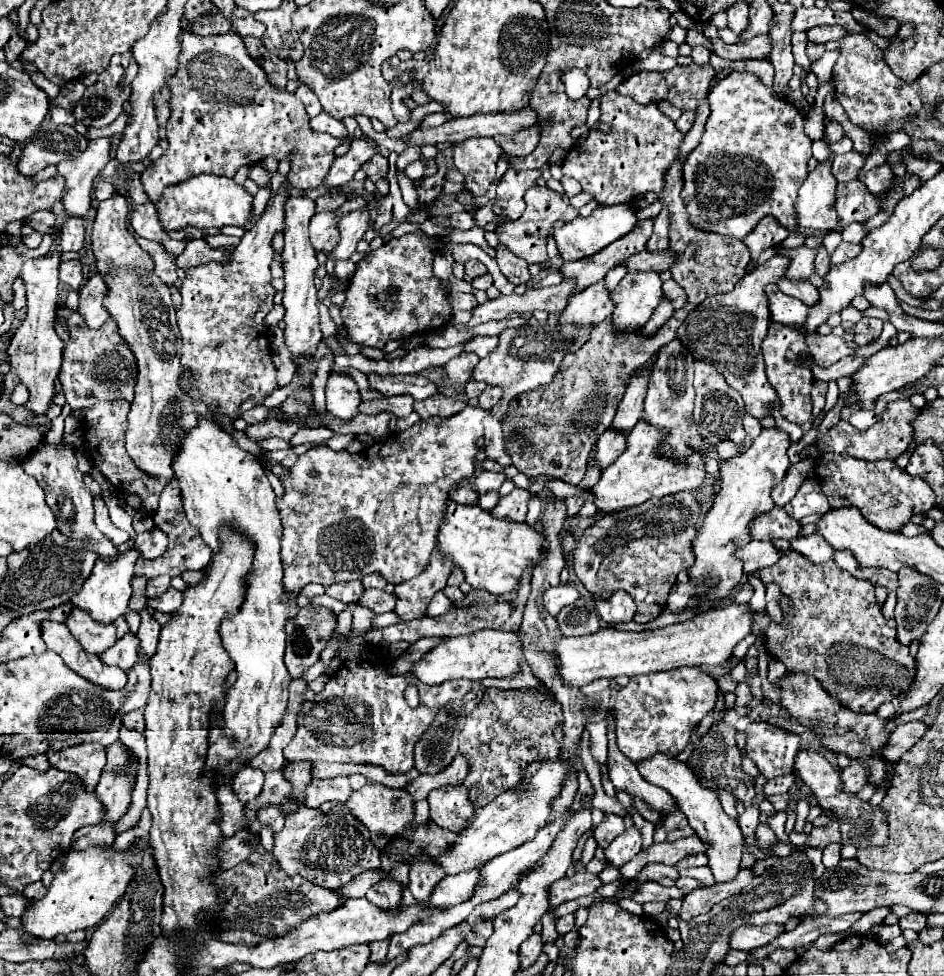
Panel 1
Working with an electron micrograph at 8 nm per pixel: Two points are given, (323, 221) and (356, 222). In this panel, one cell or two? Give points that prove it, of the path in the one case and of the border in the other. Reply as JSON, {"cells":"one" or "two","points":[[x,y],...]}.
{"cells":"two","points":[[327,253],[330,253],[340,243],[340,225],[343,218]]}

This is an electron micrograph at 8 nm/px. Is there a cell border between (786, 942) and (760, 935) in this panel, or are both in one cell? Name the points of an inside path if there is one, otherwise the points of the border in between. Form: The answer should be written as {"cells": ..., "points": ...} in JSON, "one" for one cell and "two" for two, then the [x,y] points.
{"cells":"two","points":[[750,951],[753,949],[758,949],[762,946],[767,946],[776,938],[781,937],[781,935],[785,932]]}

